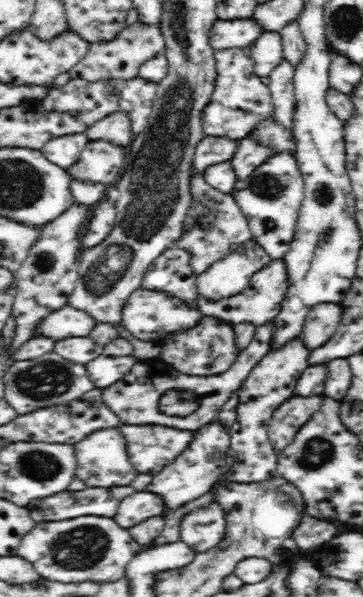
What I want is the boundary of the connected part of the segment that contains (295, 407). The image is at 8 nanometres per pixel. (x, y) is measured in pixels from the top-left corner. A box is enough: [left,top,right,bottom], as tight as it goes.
[268,393,323,452]

